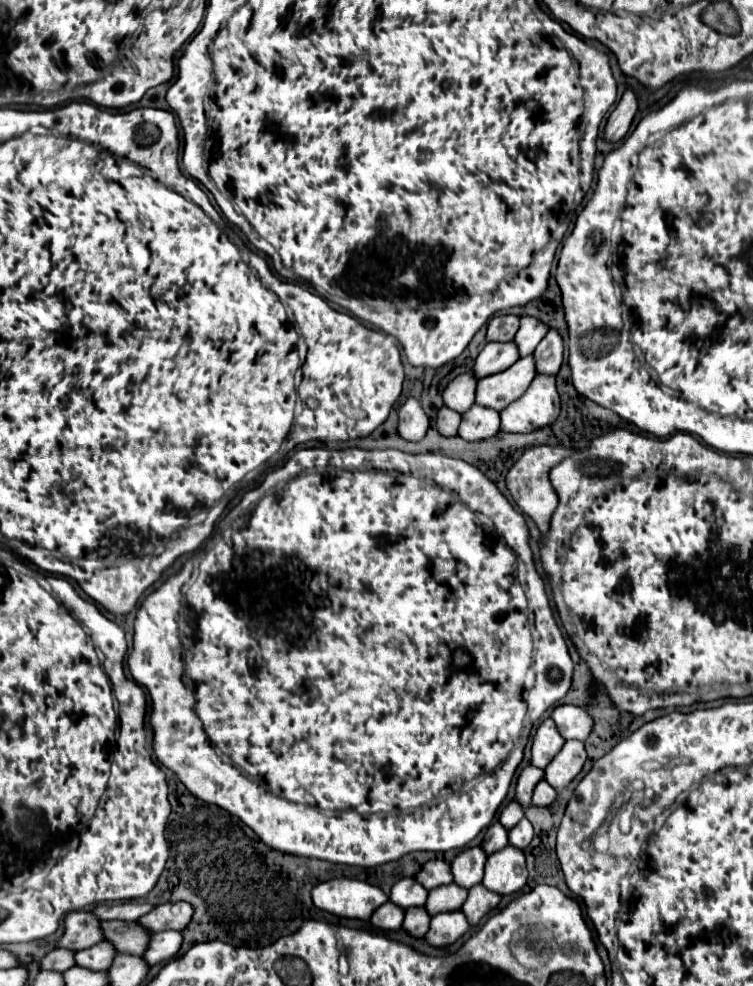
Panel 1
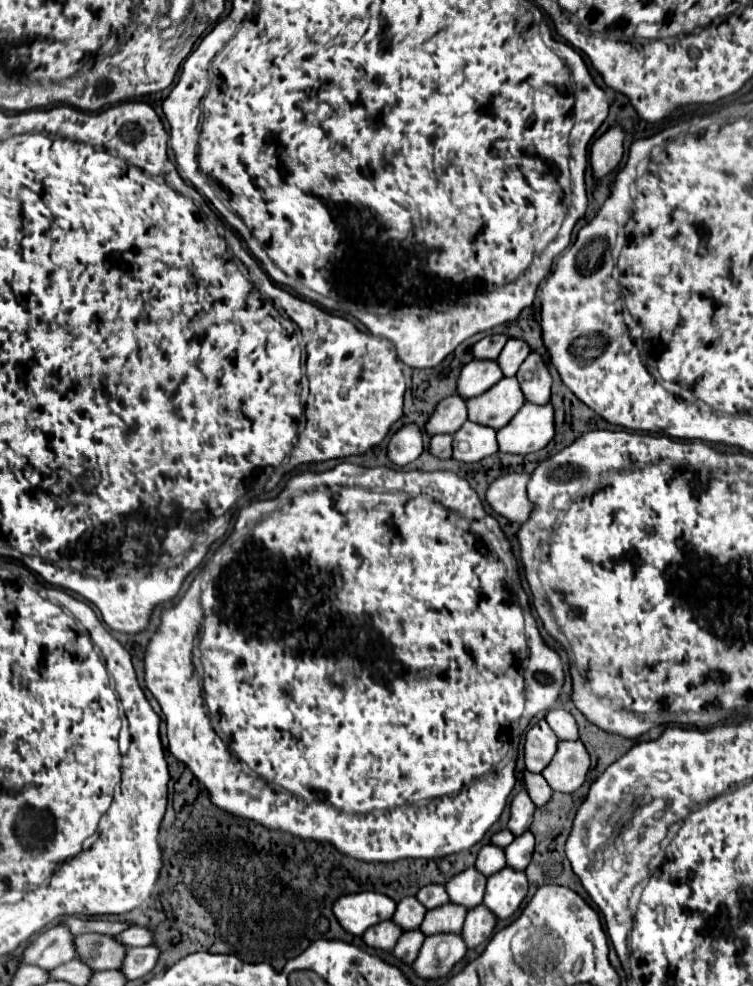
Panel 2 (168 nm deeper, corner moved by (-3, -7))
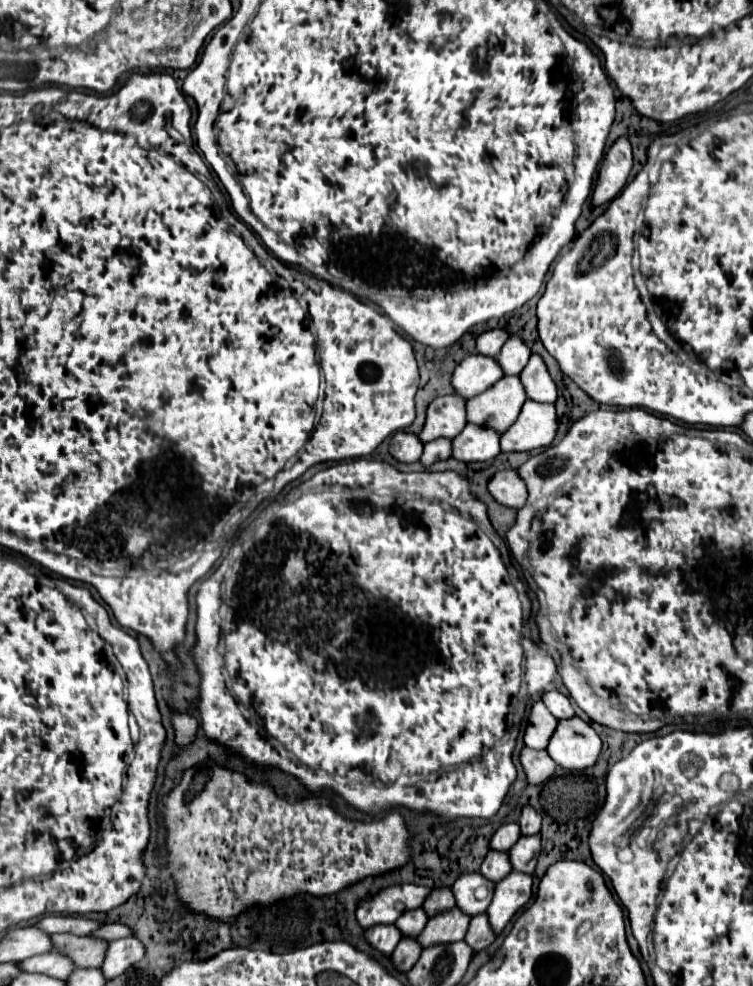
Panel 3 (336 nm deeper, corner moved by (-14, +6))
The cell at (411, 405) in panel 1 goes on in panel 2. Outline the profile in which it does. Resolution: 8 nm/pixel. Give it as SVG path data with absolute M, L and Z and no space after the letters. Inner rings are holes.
M405 424L399 432L393 434L387 456L395 466L407 466L415 462L423 452L423 434L415 424Z

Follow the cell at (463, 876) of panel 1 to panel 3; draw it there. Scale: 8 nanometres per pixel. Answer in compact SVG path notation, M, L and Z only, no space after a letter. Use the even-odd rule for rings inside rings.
M464 873L460 875L454 885L452 885L456 905L468 913L468 915L478 915L488 909L492 901L492 891L494 891L494 881L486 879L482 873Z

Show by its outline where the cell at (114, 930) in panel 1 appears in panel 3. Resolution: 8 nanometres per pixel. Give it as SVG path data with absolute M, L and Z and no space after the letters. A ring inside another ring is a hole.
M54 935L54 945L60 953L66 953L74 959L78 967L100 967L102 955L106 955L108 943L92 935Z

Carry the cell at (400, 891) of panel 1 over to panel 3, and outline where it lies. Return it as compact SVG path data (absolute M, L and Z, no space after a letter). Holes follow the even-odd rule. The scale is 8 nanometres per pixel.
M416 907L414 911L404 911L398 921L396 927L404 933L404 935L420 935L420 931L424 929L428 921L428 915L424 911L424 907Z

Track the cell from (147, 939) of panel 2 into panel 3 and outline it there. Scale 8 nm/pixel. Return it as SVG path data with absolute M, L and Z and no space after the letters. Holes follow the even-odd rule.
M106 923L98 931L94 931L92 935L100 937L100 939L106 939L106 941L114 941L114 939L130 937L130 935L134 935L134 931L130 931L130 927L126 927L124 923Z

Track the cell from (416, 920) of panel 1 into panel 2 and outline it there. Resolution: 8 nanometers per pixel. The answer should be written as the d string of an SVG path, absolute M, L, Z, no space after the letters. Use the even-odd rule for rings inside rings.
M419 930L407 932L407 934L403 932L401 938L399 938L399 942L397 942L397 946L393 948L393 956L395 956L397 960L405 962L405 964L413 964L413 960L417 958L417 954L419 954L419 950L421 950L423 940L425 940L425 936L423 936Z

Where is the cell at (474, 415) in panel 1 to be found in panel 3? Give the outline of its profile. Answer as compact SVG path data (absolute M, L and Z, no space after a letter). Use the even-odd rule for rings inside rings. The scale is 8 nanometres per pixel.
M468 423L464 431L452 439L452 457L460 461L488 461L500 453L500 435L488 427Z

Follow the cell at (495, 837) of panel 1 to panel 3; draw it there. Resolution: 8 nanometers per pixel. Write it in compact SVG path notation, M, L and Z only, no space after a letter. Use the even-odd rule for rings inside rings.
M490 849L488 855L486 855L486 859L484 859L484 863L482 863L482 867L480 867L480 871L488 879L492 879L494 883L500 881L500 879L504 879L512 871L508 853L506 851L494 851L494 849Z

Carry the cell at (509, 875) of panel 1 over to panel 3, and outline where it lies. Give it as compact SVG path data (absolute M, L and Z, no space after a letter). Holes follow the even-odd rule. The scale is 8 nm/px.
M510 871L506 879L496 883L494 899L488 907L490 925L496 933L500 933L506 923L522 909L532 897L532 875L522 875L520 871Z

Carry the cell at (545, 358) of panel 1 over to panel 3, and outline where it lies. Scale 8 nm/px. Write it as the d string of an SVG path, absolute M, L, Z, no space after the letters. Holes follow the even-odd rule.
M532 355L528 365L520 373L520 381L526 389L528 399L540 401L540 403L554 403L558 397L556 385L550 379L550 373L546 371L546 363L542 363L540 355Z

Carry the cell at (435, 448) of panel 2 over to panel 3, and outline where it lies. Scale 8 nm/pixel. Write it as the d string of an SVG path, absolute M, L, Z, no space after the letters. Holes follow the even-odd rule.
M440 437L440 439L434 439L434 441L430 441L430 443L426 443L424 445L424 453L422 453L422 463L426 465L426 467L430 467L434 461L438 461L438 459L448 459L450 457L450 439L446 439L446 437Z

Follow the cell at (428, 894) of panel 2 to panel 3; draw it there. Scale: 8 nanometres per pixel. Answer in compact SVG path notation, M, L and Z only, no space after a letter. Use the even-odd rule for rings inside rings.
M436 887L426 903L424 903L424 909L428 911L428 917L432 917L434 913L438 911L446 911L446 909L452 909L452 905L456 905L456 899L454 899L454 893L450 887Z

